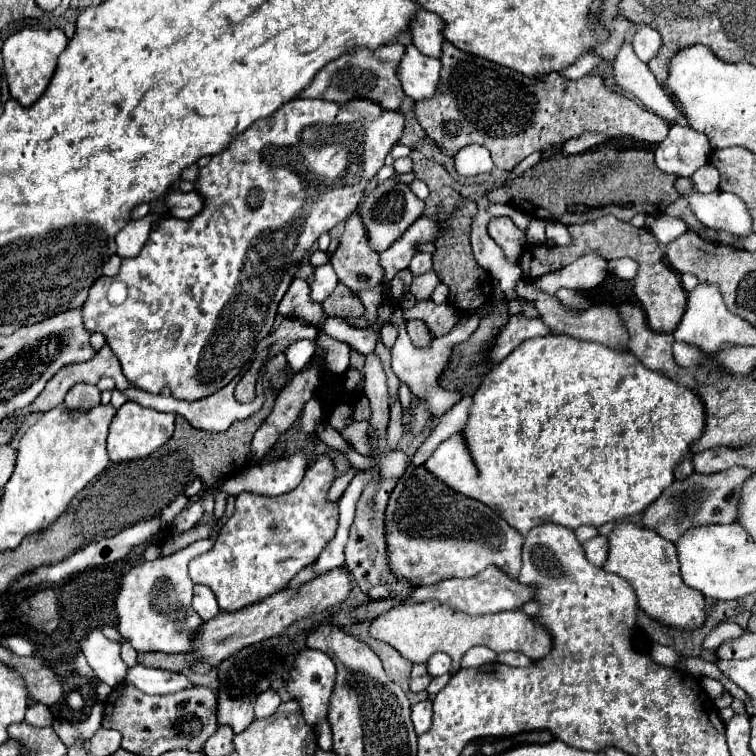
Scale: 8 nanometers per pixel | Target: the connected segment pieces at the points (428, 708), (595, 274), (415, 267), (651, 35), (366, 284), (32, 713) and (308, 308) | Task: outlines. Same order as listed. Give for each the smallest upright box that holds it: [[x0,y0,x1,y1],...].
[[411,701,432,735],[532,251,608,295],[410,253,432,275],[632,27,662,63],[330,211,384,293],[24,703,54,727],[278,279,324,325]]

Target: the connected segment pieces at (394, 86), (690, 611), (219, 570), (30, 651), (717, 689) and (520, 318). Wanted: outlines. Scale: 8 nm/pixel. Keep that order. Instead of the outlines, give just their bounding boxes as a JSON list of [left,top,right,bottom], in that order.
[[300,43,406,109],[602,521,704,629],[190,455,338,611],[2,635,38,656],[700,677,726,699],[488,315,552,363]]

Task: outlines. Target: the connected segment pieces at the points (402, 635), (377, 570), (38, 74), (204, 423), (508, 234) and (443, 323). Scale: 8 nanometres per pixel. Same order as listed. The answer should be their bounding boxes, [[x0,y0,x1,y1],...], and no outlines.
[[368,601,552,671],[344,479,412,599],[2,29,68,107],[122,383,264,433],[488,217,526,263],[404,301,458,337]]

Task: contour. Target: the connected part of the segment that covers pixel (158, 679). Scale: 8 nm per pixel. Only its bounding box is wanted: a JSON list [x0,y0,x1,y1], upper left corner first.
[126,665,194,695]

